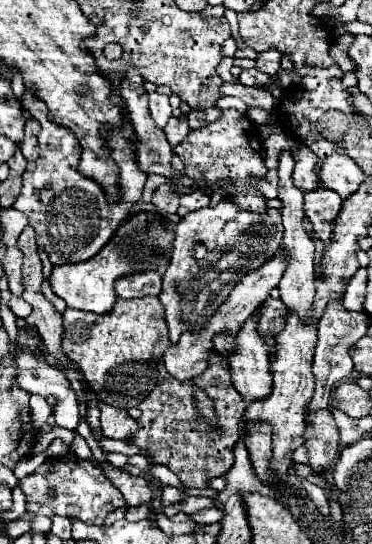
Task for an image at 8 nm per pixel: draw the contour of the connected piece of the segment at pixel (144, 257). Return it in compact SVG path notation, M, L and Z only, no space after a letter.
M142 210L142 212L130 214L118 226L110 242L96 256L78 264L54 266L50 276L50 286L70 308L90 310L96 314L110 312L114 308L114 302L118 300L118 294L114 290L116 280L120 280L126 274L148 272L148 270L156 270L164 274L170 264L172 240L174 240L174 224L168 220L168 216L156 210L152 212Z

